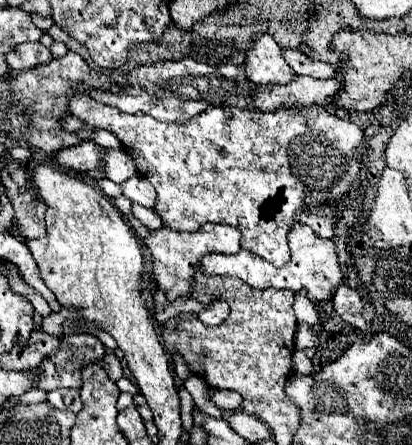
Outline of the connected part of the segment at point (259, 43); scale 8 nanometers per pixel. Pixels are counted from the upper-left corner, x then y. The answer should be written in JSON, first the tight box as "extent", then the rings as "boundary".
{"extent":[243,34,295,84],"boundary":[[[269,34],[253,38],[253,46],[247,50],[243,68],[247,78],[255,84],[287,84],[295,78],[293,70],[281,56],[281,46]]]}

